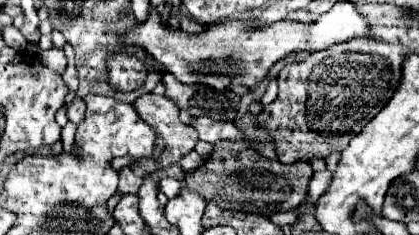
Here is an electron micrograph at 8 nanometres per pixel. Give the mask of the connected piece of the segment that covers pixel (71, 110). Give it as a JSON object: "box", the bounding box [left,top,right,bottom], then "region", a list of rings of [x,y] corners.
{"box":[67,97,86,125],"region":[[[75,97],[67,109],[67,115],[71,122],[79,125],[85,116],[86,104],[83,99]]]}

